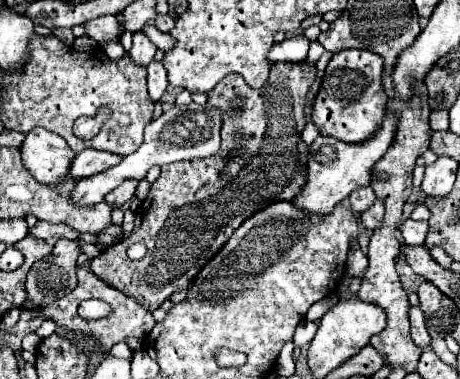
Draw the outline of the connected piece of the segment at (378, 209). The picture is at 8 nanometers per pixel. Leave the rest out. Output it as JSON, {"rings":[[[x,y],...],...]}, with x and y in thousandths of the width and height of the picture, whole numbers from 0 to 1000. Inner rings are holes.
{"rings":[[[817,528],[817,538],[809,549],[800,549],[800,559],[783,565],[783,586],[796,607],[813,612],[817,602],[826,602],[830,570],[835,570],[835,538],[830,538],[830,528]]]}

